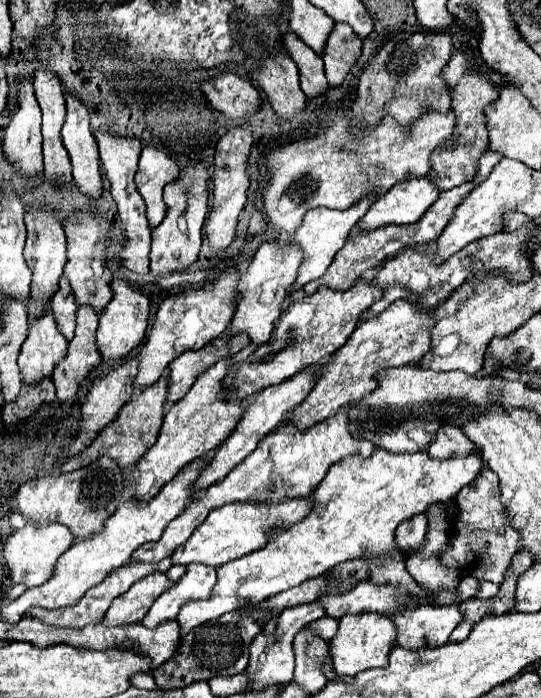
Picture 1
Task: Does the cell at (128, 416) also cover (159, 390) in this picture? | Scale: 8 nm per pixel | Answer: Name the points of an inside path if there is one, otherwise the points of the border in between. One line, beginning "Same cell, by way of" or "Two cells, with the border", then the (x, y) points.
Same cell, by way of (148, 410)

